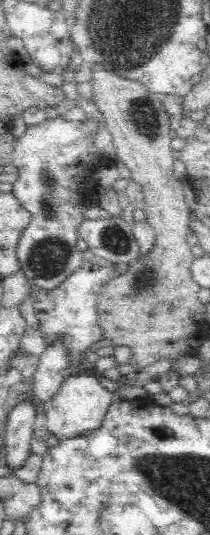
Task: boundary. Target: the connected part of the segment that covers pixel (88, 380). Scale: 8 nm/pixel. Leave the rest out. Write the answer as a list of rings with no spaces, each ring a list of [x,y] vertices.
[[[84,365],[74,368],[66,373],[59,391],[44,403],[48,431],[56,434],[59,439],[67,439],[93,430],[101,425],[113,400],[113,394],[100,384],[97,372]]]

